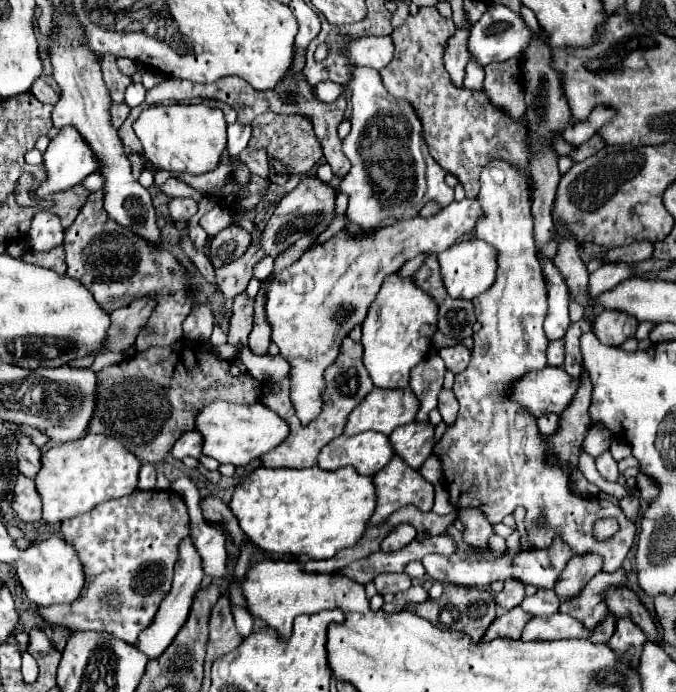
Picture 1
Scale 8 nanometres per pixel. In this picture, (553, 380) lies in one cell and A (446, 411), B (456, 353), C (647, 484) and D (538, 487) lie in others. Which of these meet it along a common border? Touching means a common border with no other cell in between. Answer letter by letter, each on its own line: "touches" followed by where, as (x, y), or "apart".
A: apart
B: apart
C: apart
D: touches (517, 401)

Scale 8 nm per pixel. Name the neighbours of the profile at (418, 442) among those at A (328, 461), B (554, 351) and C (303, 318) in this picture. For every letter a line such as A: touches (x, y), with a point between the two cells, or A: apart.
A: touches (392, 446)
B: apart
C: apart

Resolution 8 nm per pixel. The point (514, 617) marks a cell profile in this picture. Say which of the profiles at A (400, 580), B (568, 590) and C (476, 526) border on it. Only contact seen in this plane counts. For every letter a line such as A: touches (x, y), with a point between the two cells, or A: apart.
A: apart
B: apart
C: apart

